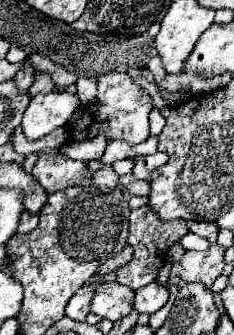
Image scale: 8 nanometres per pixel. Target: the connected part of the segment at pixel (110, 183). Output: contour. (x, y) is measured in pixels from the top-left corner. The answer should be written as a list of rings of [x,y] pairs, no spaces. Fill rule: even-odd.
[[[100,169],[92,177],[94,177],[96,185],[104,185],[104,187],[110,187],[110,189],[120,189],[122,193],[126,193],[126,189],[118,183],[118,175],[116,175],[114,169]]]

